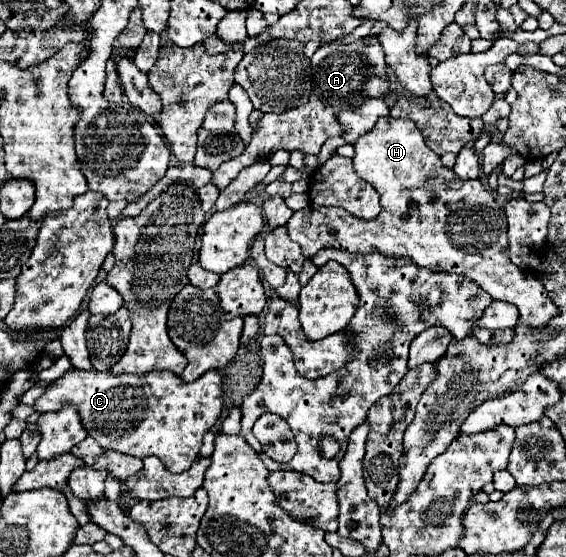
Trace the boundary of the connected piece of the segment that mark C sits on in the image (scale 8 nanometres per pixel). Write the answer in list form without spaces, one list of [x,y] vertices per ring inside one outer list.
[[[71,369],[47,385],[33,409],[37,413],[47,413],[57,411],[63,405],[77,407],[87,433],[103,449],[113,449],[139,459],[155,455],[171,473],[181,473],[197,461],[203,435],[221,417],[221,373],[207,371],[197,381],[185,383],[179,375],[169,371],[153,371],[147,375],[125,373],[115,377],[107,371]]]

